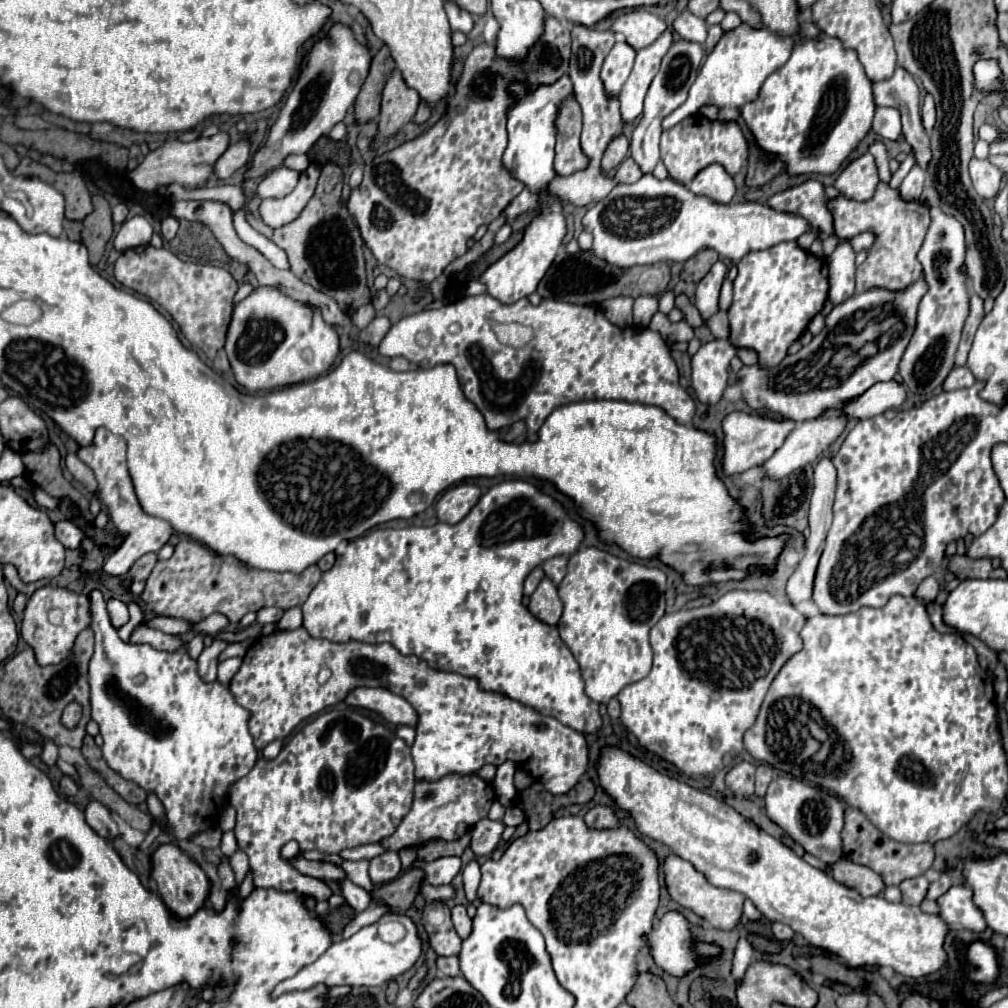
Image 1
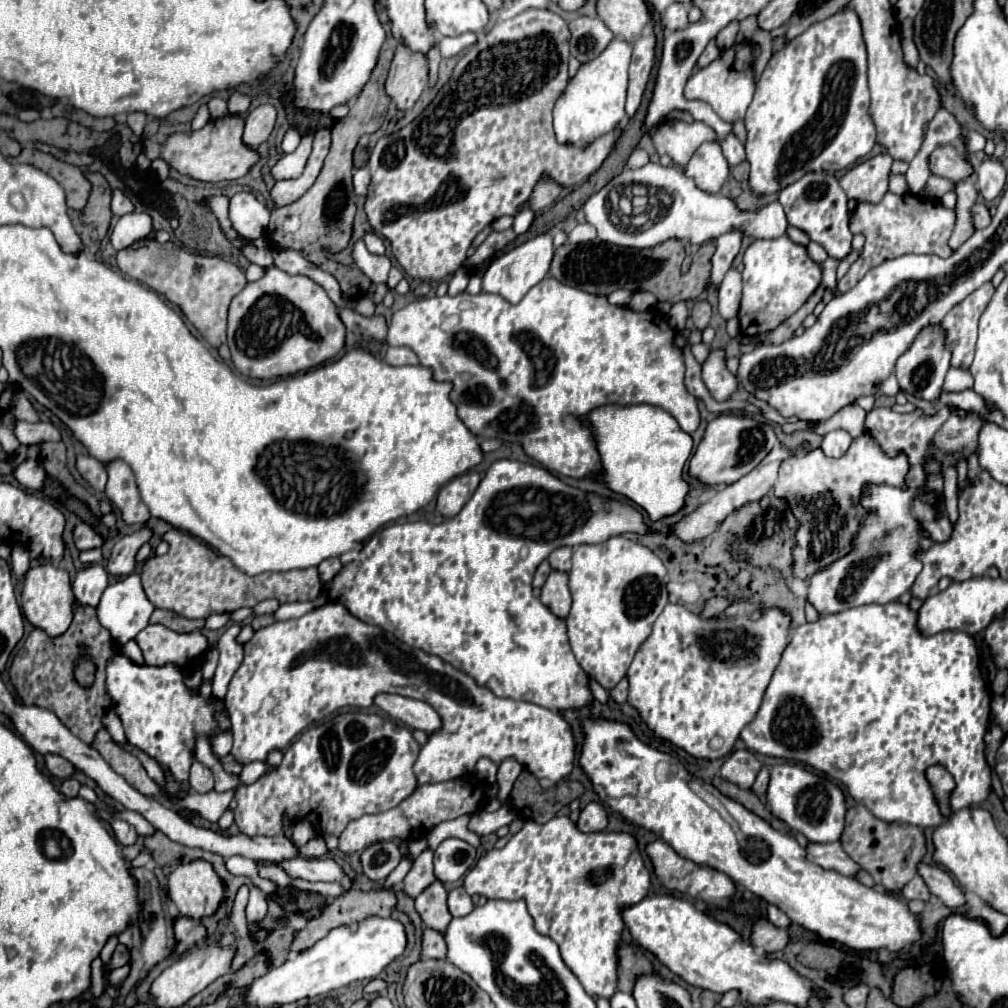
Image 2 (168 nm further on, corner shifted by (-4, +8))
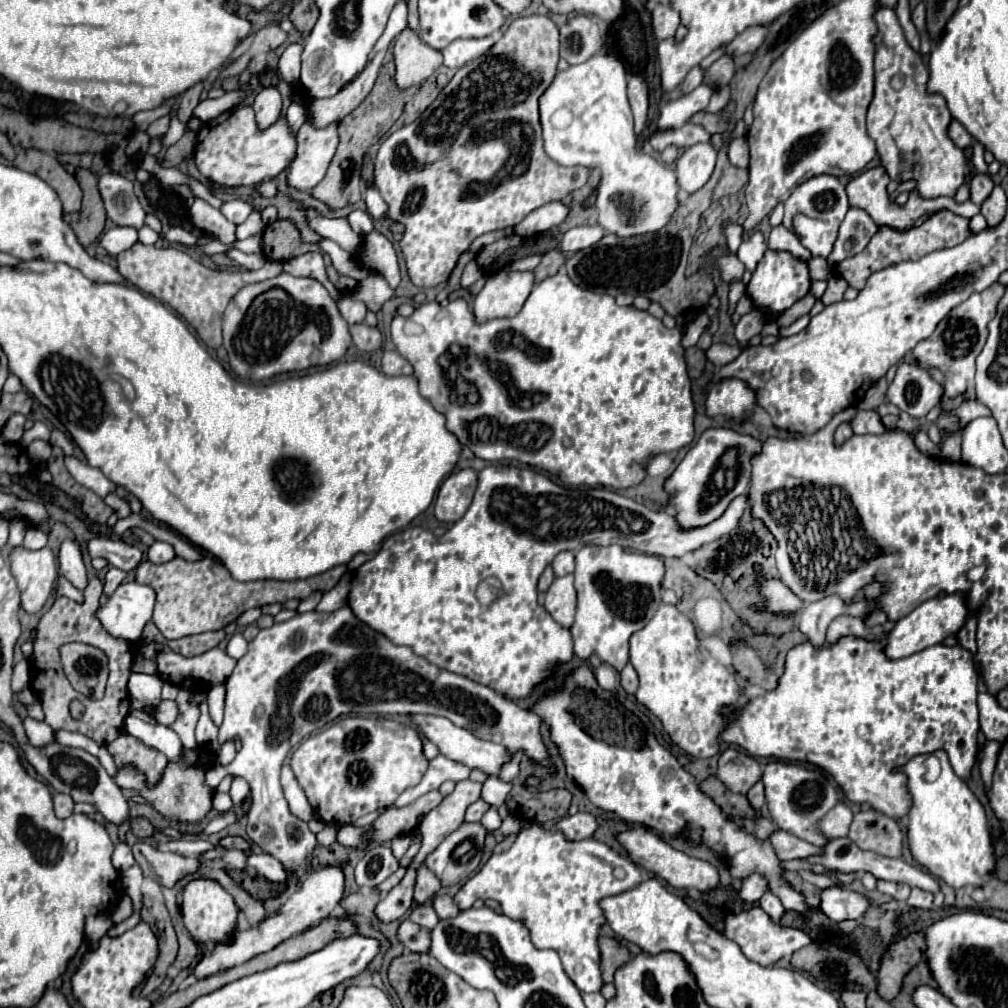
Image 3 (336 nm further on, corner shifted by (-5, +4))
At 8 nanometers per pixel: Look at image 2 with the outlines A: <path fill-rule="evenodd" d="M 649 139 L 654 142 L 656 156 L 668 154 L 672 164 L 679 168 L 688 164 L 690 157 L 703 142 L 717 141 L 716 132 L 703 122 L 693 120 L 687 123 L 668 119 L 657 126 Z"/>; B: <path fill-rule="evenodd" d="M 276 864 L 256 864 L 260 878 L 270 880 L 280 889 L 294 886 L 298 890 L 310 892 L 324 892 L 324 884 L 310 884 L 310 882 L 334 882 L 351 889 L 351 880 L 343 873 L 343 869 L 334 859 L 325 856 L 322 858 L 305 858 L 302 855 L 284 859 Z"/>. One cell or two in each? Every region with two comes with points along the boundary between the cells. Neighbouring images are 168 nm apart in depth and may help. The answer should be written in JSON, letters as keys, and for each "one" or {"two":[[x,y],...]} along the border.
{"A":"one","B":{"two":[[280,867],[292,878],[301,878],[309,882]]}}

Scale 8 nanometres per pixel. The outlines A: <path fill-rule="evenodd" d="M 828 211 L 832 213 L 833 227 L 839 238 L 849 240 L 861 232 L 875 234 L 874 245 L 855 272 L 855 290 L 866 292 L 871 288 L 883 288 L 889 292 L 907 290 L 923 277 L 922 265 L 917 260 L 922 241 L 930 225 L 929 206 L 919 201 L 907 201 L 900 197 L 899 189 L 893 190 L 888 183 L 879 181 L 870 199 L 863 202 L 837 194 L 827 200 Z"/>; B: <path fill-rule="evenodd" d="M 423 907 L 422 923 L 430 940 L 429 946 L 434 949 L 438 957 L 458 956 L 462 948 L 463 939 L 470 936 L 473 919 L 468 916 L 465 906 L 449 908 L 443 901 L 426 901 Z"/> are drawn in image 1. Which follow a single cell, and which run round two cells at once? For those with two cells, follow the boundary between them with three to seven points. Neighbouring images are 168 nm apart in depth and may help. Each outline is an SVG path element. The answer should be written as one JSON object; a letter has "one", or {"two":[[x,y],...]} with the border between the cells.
{"A":"one","B":{"two":[[451,909],[450,917],[453,929],[462,939]]}}

